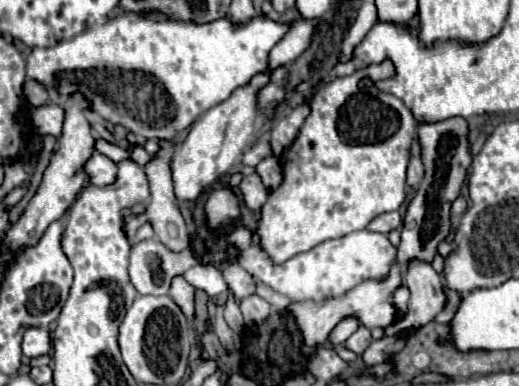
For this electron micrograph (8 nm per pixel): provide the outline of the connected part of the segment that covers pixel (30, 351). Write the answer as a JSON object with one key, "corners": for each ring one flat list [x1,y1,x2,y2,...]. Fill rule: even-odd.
{"corners":[[26,329,22,341,22,353,30,359,50,353,50,333,46,329]]}

